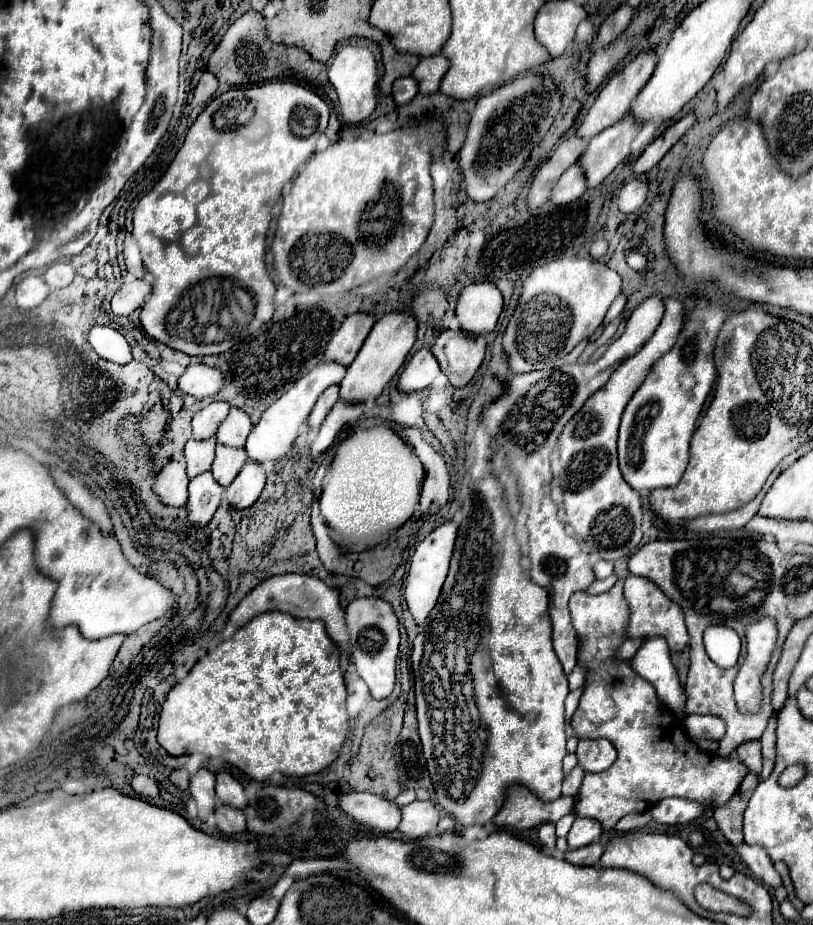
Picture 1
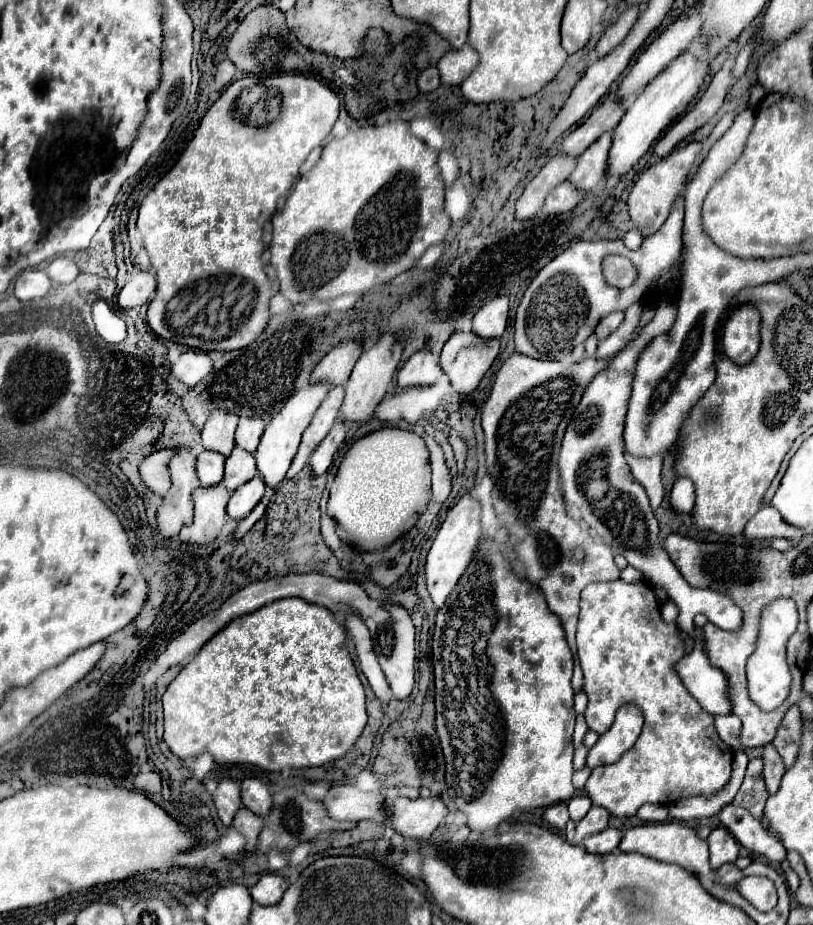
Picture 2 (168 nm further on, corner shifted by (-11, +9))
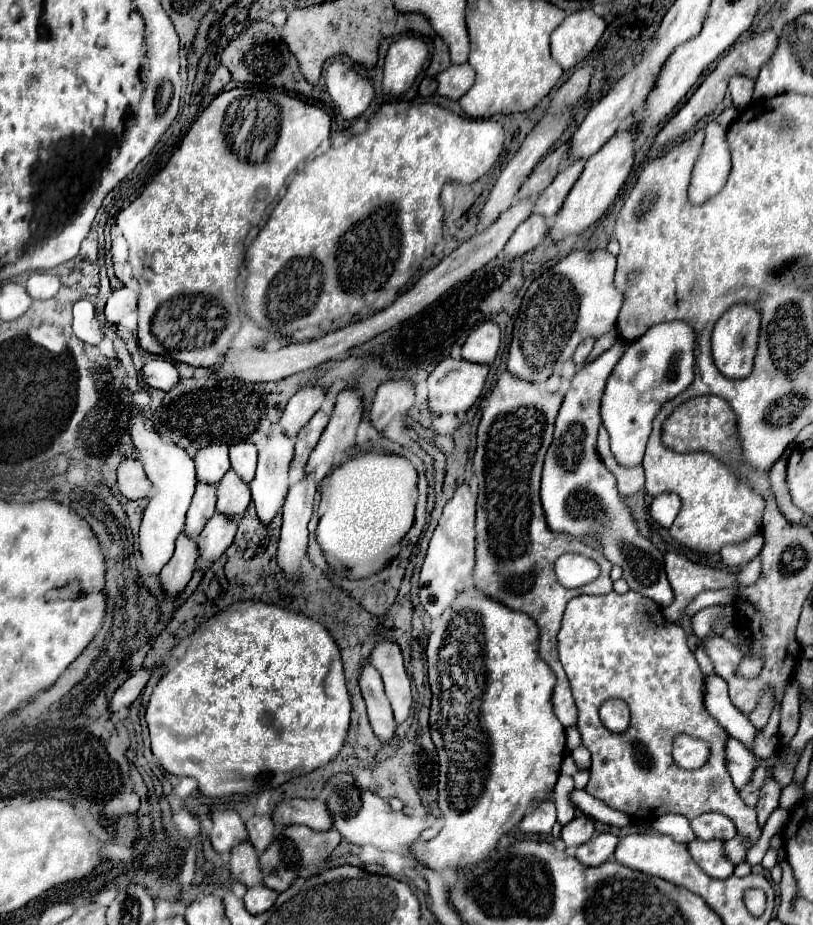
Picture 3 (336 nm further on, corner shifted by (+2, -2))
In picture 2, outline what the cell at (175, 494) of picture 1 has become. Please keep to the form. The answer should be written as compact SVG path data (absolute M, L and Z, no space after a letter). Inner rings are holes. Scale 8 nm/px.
M162 449L162 451L150 453L140 465L140 475L144 485L162 497L172 487L172 479L168 473L168 463L172 457L174 457L174 449Z

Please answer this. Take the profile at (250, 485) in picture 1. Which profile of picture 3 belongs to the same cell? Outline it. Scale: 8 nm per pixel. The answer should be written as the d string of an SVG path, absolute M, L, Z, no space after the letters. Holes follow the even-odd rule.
M215 514L205 530L201 532L199 540L197 540L197 548L199 548L199 558L197 558L197 564L201 566L201 570L205 572L233 542L233 536L235 536L235 530L237 530L237 522L221 516L221 514Z

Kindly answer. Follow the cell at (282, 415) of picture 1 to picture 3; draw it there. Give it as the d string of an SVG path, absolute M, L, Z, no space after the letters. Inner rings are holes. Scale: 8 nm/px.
M285 434L271 436L259 452L257 474L249 484L257 516L269 524L285 502L289 490L289 462L293 460L293 440Z

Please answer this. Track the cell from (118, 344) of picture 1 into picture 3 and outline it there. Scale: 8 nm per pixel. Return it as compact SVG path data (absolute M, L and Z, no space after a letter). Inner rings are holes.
M81 298L73 306L73 332L79 340L87 344L101 344L103 334L95 332L93 328L93 318L95 318L95 308L87 298Z

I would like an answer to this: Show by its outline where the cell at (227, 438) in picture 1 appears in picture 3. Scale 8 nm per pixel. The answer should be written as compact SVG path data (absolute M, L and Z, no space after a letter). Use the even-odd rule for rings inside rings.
M241 442L229 448L231 468L241 476L243 482L251 482L255 474L255 462L257 462L257 448L249 442Z

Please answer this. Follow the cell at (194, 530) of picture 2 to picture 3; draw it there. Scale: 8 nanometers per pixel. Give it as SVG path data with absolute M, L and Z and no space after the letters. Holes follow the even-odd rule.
M181 534L177 538L173 558L167 562L167 566L159 574L161 588L169 598L175 598L185 590L187 582L193 576L195 562L197 562L197 544L189 540L185 534Z

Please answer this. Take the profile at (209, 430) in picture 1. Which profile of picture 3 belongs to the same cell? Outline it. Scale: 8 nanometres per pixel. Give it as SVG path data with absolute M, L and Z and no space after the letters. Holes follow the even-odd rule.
M211 444L203 450L199 450L193 460L195 460L195 468L197 468L197 482L205 482L211 486L221 482L221 478L231 468L225 444Z

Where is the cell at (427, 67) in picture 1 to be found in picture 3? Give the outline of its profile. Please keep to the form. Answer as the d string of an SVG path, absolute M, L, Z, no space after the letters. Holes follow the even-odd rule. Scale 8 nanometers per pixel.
M453 64L437 76L437 92L445 98L459 100L475 82L475 70L469 64Z

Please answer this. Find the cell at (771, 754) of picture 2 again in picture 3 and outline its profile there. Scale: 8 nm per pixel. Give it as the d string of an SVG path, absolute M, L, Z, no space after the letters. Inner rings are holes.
M769 778L765 784L763 784L763 790L761 790L761 798L757 802L757 820L759 820L759 826L763 828L767 818L771 816L771 812L779 806L779 794L781 794L781 786Z

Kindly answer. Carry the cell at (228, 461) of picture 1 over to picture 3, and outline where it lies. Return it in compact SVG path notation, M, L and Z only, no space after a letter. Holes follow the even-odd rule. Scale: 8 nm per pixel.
M229 470L225 478L217 484L217 512L227 518L241 518L251 502L249 486Z

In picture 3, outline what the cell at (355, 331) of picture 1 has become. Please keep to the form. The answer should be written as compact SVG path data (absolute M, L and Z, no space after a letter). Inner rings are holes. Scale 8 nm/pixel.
M321 386L315 388L303 388L299 390L289 404L283 410L283 416L279 420L279 426L285 436L295 438L297 432L313 418L313 414L321 408L321 402L325 400L325 390Z

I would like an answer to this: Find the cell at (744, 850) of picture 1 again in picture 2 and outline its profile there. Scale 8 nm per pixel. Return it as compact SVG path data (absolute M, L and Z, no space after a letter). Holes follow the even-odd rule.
M726 805L718 813L722 825L740 841L742 847L746 847L752 853L764 855L770 863L782 863L786 859L784 845L772 837L764 825L754 819L746 809L736 805Z

